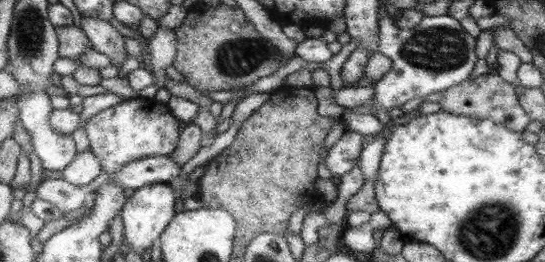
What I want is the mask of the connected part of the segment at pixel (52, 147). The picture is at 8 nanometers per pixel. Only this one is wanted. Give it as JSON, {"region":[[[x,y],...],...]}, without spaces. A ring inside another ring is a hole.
{"region":[[[38,92],[18,98],[20,119],[30,134],[34,152],[41,160],[42,166],[50,171],[64,169],[76,155],[75,143],[69,135],[60,135],[50,129],[50,112],[52,112],[48,92]]]}

